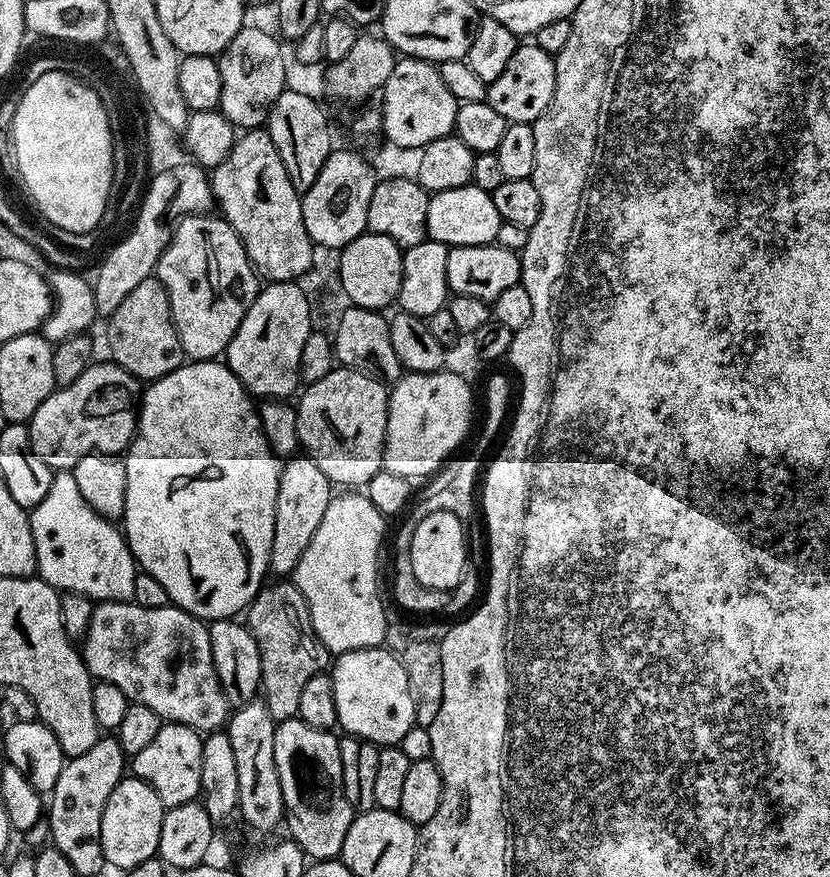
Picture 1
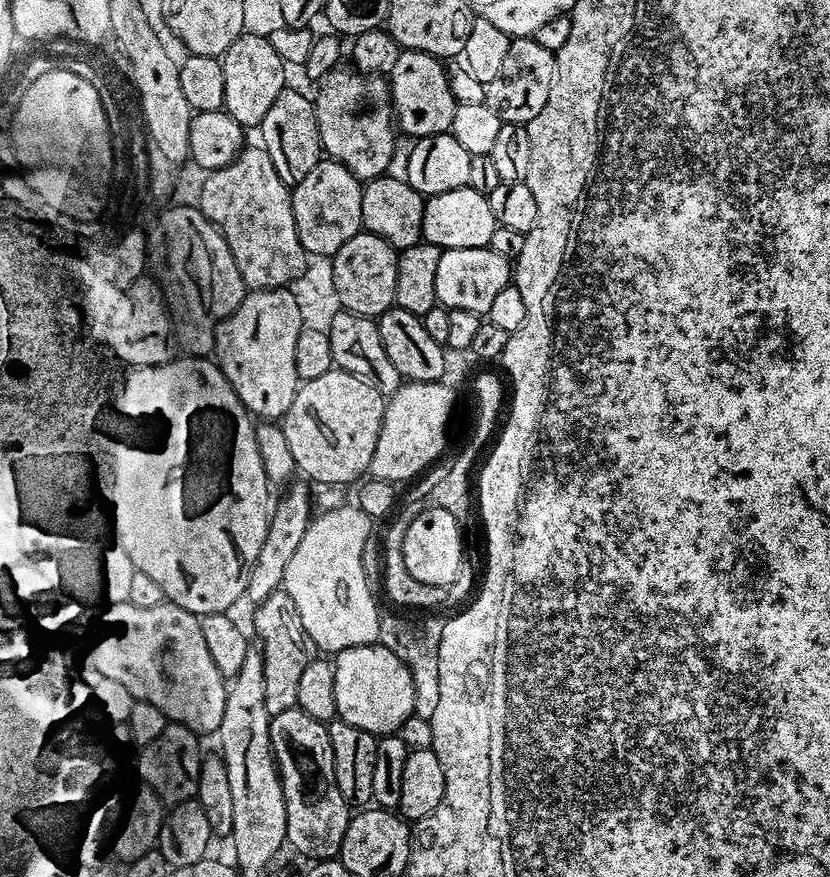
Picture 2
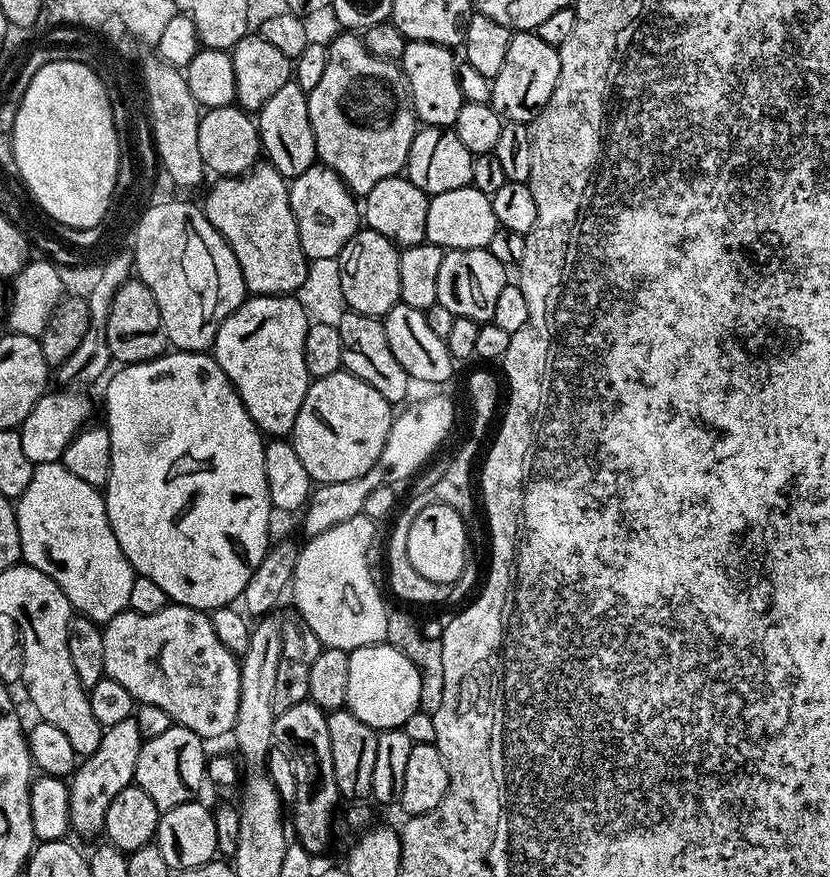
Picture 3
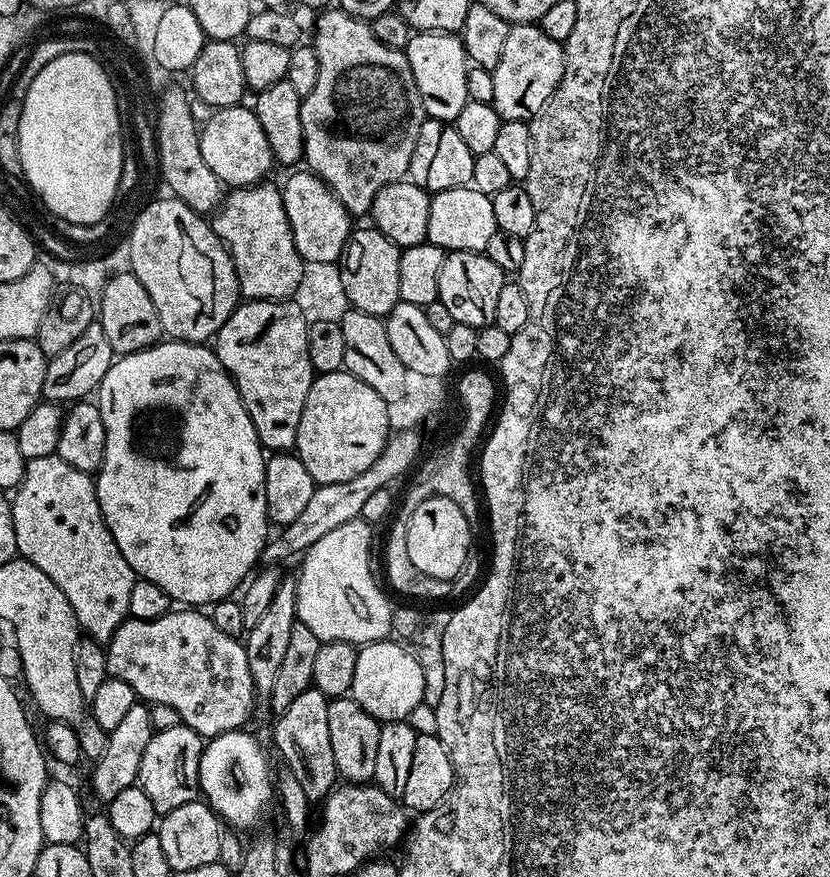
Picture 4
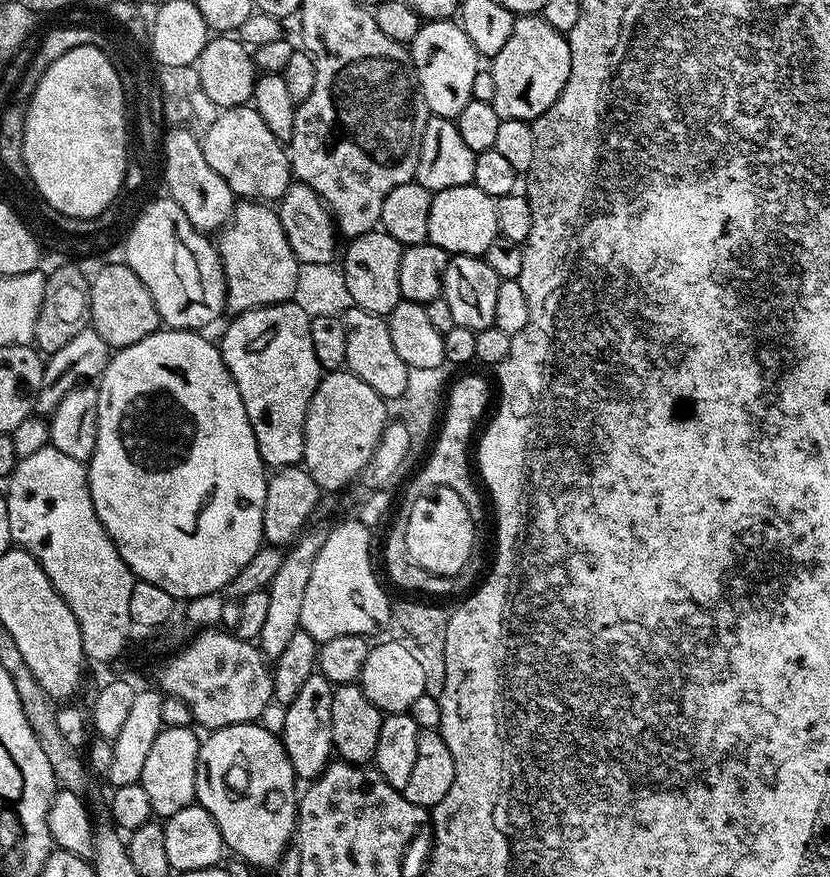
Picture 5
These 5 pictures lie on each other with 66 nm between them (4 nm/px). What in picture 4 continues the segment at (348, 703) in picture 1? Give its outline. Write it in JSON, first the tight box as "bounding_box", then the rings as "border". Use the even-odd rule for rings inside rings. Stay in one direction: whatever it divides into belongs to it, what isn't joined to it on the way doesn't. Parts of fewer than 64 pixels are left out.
{"bounding_box":[350,638,424,720],"border":[[[391,638],[365,644],[358,651],[350,695],[375,720],[407,720],[410,712],[424,703],[422,666],[418,666],[418,658],[414,658],[414,654],[410,654]]]}

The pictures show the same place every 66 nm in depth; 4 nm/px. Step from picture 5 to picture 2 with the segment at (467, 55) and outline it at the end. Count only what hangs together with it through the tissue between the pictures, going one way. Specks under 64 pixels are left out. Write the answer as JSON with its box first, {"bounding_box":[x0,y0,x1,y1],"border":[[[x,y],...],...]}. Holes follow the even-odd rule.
{"bounding_box":[390,51,458,138],"border":[[[401,51],[398,62],[390,74],[392,107],[396,113],[396,122],[401,133],[411,138],[433,136],[449,131],[454,122],[454,110],[458,101],[452,93],[448,81],[448,68],[441,57],[425,52]]]}

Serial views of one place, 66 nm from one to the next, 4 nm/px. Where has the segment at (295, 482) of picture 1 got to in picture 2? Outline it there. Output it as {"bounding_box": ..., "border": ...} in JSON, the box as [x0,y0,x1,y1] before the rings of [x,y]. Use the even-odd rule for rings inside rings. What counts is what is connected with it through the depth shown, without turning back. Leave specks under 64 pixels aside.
{"bounding_box":[246,483,314,606],"border":[[[293,483],[283,493],[285,496],[277,504],[275,501],[274,507],[271,509],[268,533],[266,534],[266,542],[262,546],[260,561],[257,562],[252,571],[251,579],[248,580],[246,596],[249,601],[253,600],[253,605],[258,606],[263,600],[270,598],[283,585],[286,568],[290,566],[290,560],[297,553],[298,546],[302,546],[302,540],[306,538],[308,527],[312,525],[314,519],[312,492],[307,488],[309,485],[304,484]]]}

